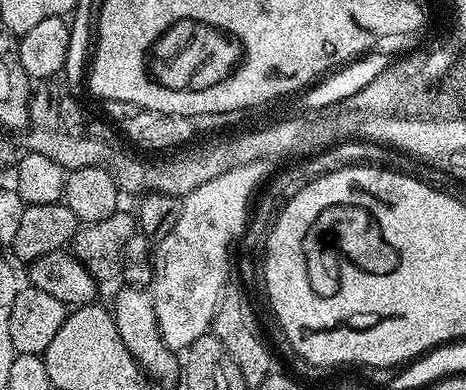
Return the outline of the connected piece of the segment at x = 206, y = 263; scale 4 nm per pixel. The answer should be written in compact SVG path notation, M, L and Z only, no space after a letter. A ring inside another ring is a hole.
M261 159L245 163L241 167L233 167L233 171L225 171L225 175L217 175L217 179L209 179L209 183L201 183L201 187L182 198L176 225L168 234L158 238L154 246L153 276L149 292L157 311L157 327L161 331L161 339L173 351L187 350L194 341L208 336L215 324L215 312L225 297L223 288L227 285L227 272L233 269L230 249L232 251L237 239L243 236L244 229L248 227L253 198L260 186L268 180L269 172L265 164Z

